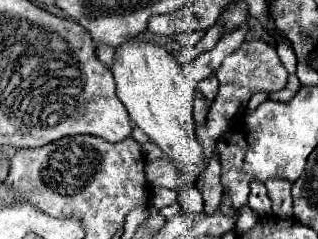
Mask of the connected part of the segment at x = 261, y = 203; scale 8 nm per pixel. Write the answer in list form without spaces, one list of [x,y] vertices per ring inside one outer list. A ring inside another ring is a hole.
[[[261,181],[251,183],[251,195],[249,195],[249,207],[259,213],[259,217],[271,217],[272,204],[267,197],[267,189]]]

